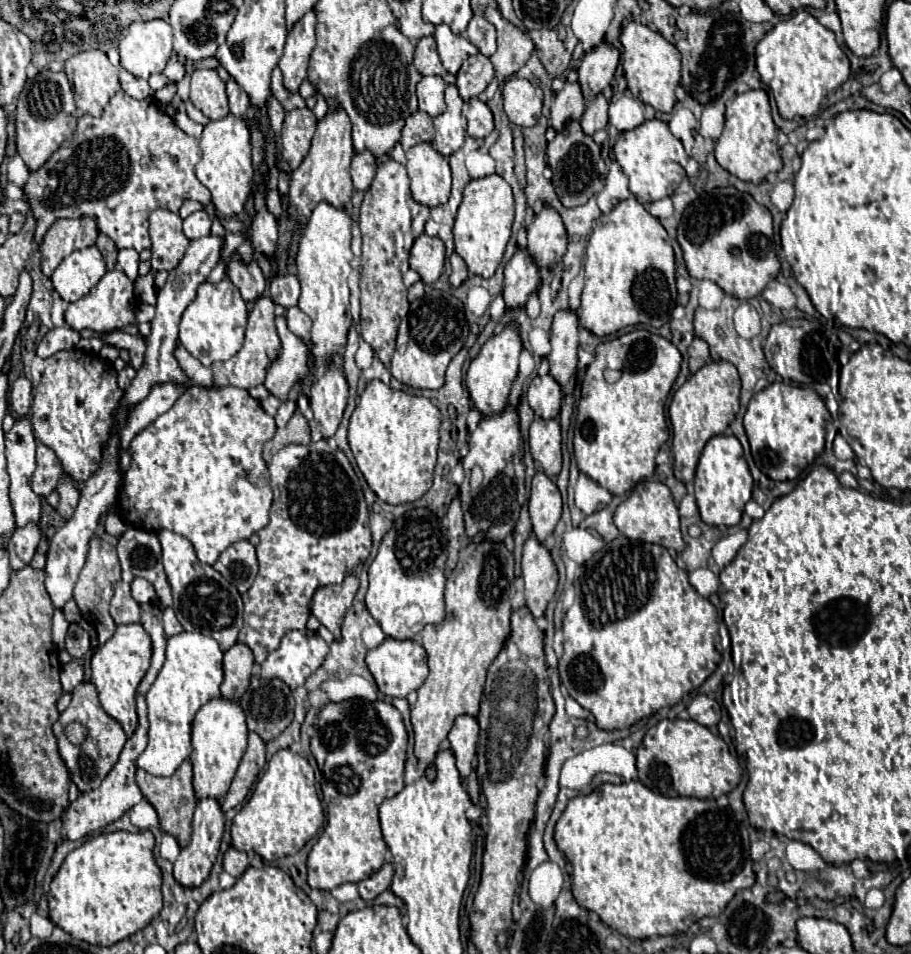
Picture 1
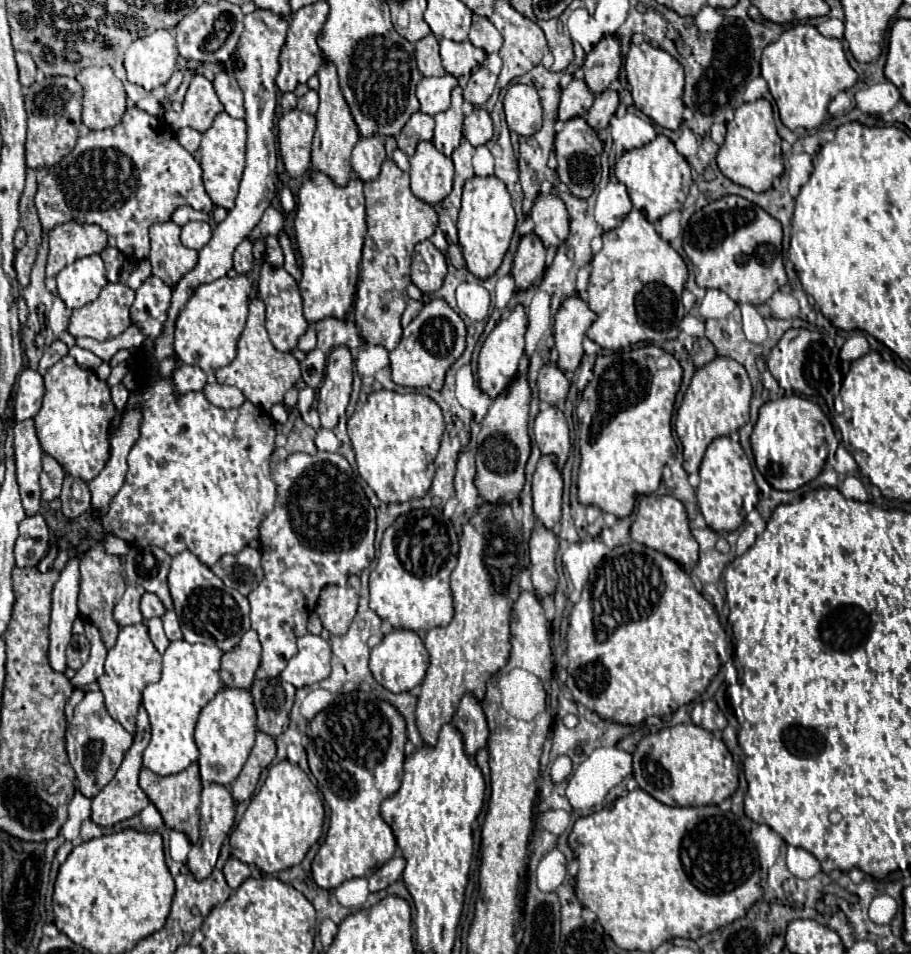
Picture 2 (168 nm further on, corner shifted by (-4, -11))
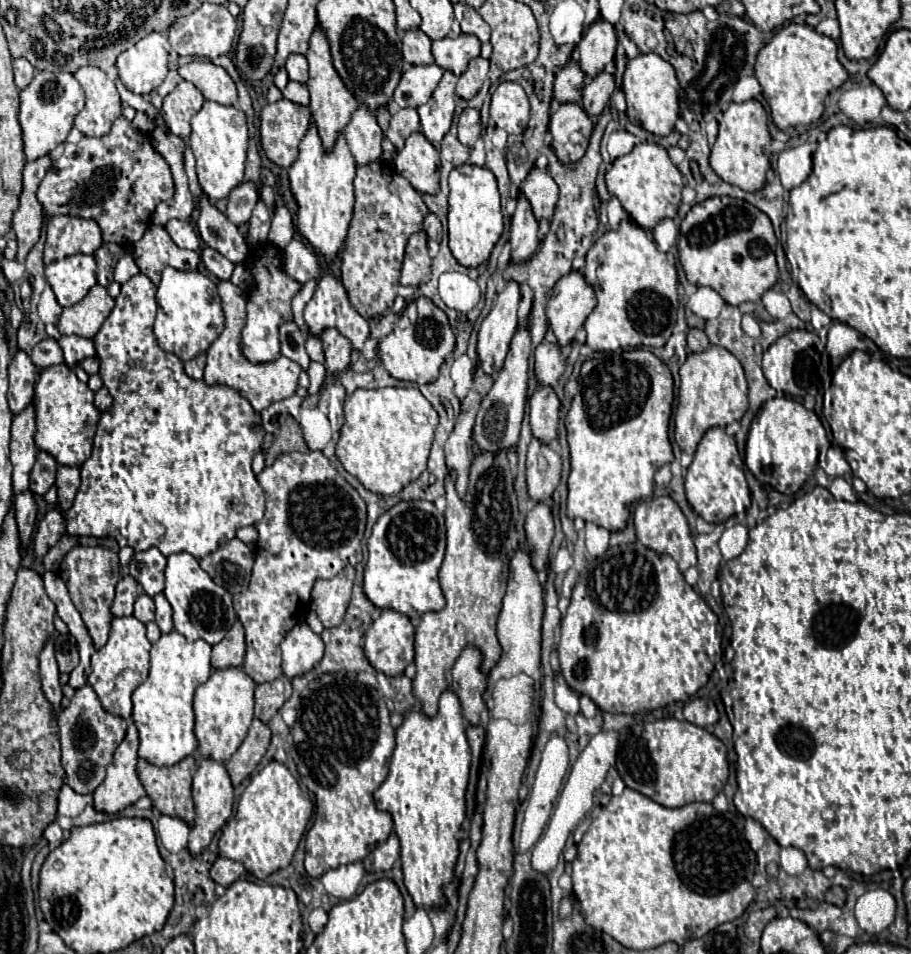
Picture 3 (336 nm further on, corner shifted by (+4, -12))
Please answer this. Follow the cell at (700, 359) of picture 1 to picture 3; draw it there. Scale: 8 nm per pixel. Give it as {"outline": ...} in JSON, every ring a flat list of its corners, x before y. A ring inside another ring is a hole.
{"outline":[[690,329,686,339,688,339,688,349,692,353,700,353,710,345,710,341,708,341,708,337,706,337,706,333,702,329]]}

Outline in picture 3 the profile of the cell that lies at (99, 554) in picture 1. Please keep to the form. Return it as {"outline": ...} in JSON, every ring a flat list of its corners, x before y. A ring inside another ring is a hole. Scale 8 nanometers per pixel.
{"outline":[[74,545,66,557,62,559,60,567,58,567,58,575,60,579,66,583,72,603,78,609,78,613,82,615,82,621,94,641,94,647,100,649,106,641,108,641,108,633,110,633,110,621,112,621,112,613,110,607,115,597,115,588,118,579,120,579,120,563,118,563,118,555,114,551,110,551,108,547,96,545,96,547,88,547,88,545]]}

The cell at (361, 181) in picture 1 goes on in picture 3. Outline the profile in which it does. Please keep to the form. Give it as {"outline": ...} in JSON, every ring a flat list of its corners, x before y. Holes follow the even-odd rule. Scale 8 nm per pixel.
{"outline":[[360,105,354,111,350,123,344,129,344,137,356,159,356,165,368,165,368,163,380,159,382,129,376,121,374,111,370,111,366,105]]}

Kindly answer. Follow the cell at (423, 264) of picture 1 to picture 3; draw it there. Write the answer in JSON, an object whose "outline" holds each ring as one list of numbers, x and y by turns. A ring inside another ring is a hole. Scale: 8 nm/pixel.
{"outline":[[418,231,408,239,402,277,400,277,402,285,418,287,424,281,424,277,430,273,430,255,428,255,426,239,428,237,424,231]]}

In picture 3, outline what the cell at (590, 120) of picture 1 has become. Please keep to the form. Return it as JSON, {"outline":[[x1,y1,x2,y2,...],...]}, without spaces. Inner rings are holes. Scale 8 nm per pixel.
{"outline":[[602,71,596,77,592,77,582,91,582,101,584,101,586,113,590,117,600,115,612,95,612,91,614,91,614,75,612,73]]}

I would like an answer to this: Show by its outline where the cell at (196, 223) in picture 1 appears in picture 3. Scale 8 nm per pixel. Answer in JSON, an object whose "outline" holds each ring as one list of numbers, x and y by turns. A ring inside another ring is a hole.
{"outline":[[172,219,170,223,164,225,164,229,168,231,168,235,172,237,172,241,182,247,182,249,192,249,198,251,200,249,200,237,196,233,196,229,192,227,190,221,180,221,180,219]]}

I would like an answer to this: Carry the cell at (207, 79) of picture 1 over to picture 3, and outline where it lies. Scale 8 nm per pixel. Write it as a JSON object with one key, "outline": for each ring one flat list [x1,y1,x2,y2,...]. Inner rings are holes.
{"outline":[[180,81,176,89,164,97,164,103,160,109,170,133,182,135,182,139,188,139,190,119,194,113,200,111,204,101,206,101,204,95,190,81]]}

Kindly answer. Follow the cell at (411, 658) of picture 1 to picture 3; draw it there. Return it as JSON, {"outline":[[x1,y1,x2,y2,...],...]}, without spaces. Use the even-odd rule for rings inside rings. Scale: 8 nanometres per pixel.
{"outline":[[382,609,380,617,374,619,366,629,364,653,376,671,386,673,390,677,404,673,406,665,414,661,414,627,408,615,402,615,400,611,394,609]]}

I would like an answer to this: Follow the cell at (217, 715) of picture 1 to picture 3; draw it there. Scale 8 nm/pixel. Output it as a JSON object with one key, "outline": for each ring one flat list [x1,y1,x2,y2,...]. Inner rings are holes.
{"outline":[[242,667,214,669,206,683,196,687,194,693,194,715,196,715,196,737,200,743,202,757,226,761,240,747,246,731,254,719,254,679,246,675]]}

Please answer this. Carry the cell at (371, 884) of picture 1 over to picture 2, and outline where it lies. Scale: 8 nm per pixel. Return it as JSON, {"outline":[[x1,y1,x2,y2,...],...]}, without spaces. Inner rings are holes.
{"outline":[[396,854,388,864,384,864,382,868,378,868,378,870,370,876,370,880,368,880,368,888,370,888,370,892,376,894,376,892,388,888,390,884,394,884,396,880,400,880,404,866,406,866,404,858]]}

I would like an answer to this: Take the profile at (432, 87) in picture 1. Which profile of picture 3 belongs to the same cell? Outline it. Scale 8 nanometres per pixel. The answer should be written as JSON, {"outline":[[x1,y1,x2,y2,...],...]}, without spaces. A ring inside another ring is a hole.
{"outline":[[436,63,432,65,410,65,394,89,394,103,398,107,418,107,430,99,434,87,438,87,444,69]]}

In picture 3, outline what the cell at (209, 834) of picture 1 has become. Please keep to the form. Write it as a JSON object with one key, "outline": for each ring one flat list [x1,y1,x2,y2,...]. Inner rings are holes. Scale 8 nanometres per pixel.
{"outline":[[204,757,194,773,194,785,192,785,192,795,194,795,194,805,196,805,196,823,190,833,188,849,192,855,200,855,202,849,206,849,214,837,214,833,228,821,232,815,232,805,234,805,234,787,230,781,230,775,226,771,226,765]]}

